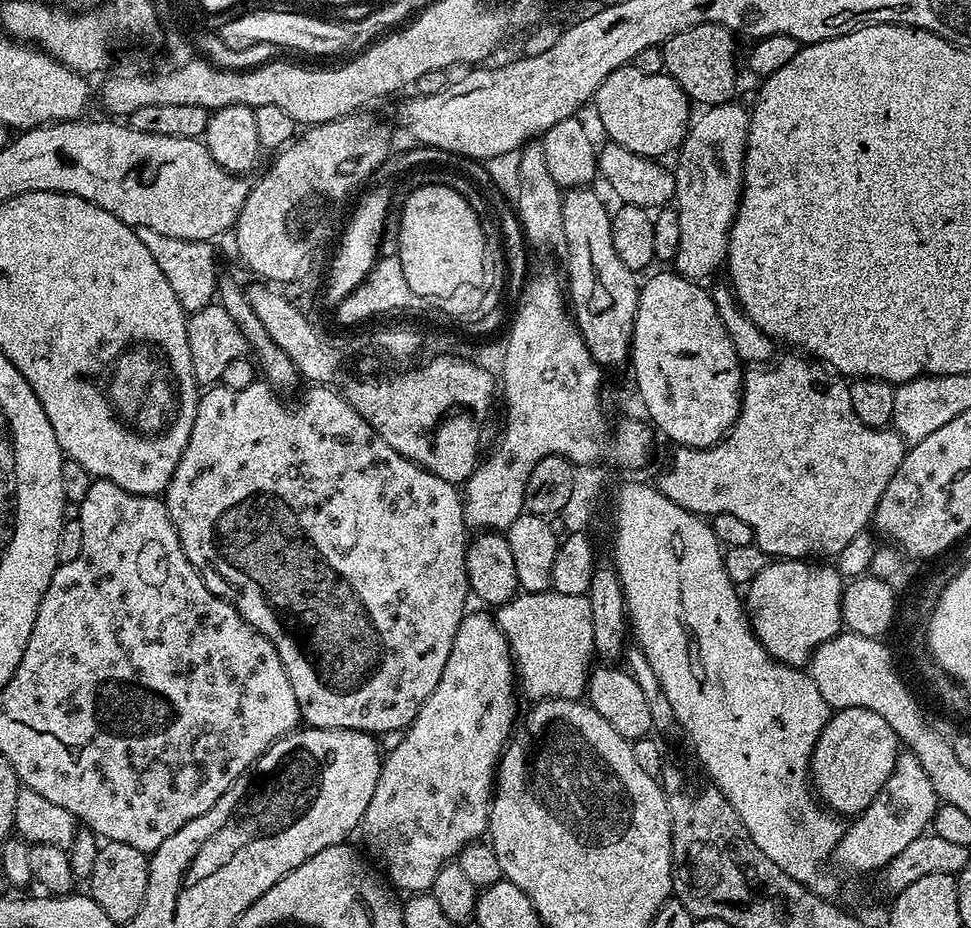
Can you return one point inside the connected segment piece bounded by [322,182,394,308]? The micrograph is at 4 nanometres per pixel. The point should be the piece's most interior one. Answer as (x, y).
(357, 252)

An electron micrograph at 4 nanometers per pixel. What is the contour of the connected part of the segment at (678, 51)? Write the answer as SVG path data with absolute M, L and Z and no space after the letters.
M699 24L690 30L682 30L662 45L664 72L671 76L674 82L678 82L680 89L688 95L689 101L696 103L697 100L700 106L727 104L735 97L732 95L736 92L736 40L737 37L732 31L720 24Z

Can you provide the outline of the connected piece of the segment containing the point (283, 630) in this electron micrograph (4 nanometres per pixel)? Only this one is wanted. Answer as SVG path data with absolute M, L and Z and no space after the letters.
M263 382L246 386L246 390L230 390L223 386L209 387L200 397L200 405L194 418L194 430L190 432L190 442L186 442L186 450L174 470L172 480L163 493L162 499L164 505L168 508L170 518L174 522L186 558L196 567L198 574L206 582L208 589L216 596L220 596L226 602L234 605L238 610L238 614L242 614L244 621L250 626L254 626L254 630L261 632L272 643L274 650L278 650L278 658L282 658L282 666L286 666L286 678L290 678L290 686L294 686L294 698L298 698L300 715L307 727L362 730L373 734L400 732L407 729L408 725L414 722L414 718L418 714L418 710L422 710L426 698L430 698L430 694L434 694L434 686L438 686L438 678L442 678L442 670L446 667L446 658L450 658L450 646L454 646L454 634L458 634L458 626L462 622L464 615L466 615L466 609L469 607L467 604L468 600L470 601L470 589L468 586L466 557L468 557L470 529L464 522L462 492L457 485L438 478L432 472L427 472L426 469L420 467L419 464L400 456L398 450L394 450L390 446L390 442L386 442L377 434L374 426L370 426L370 422L366 422L366 418L362 418L362 414L358 414L358 410L354 410L354 406L350 406L344 401L344 397L339 391L331 392L331 387L328 386L312 386L309 389L309 392L304 396L304 400L298 401L293 408L287 408L280 401L283 399L276 391L269 384Z

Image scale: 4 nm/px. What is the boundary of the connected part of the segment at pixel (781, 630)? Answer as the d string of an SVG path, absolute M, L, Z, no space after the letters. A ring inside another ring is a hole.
M776 558L746 588L746 615L752 625L752 633L771 656L792 668L803 669L820 647L842 631L842 598L846 584L845 581L840 581L840 576L834 569L827 568L824 564L827 563Z

